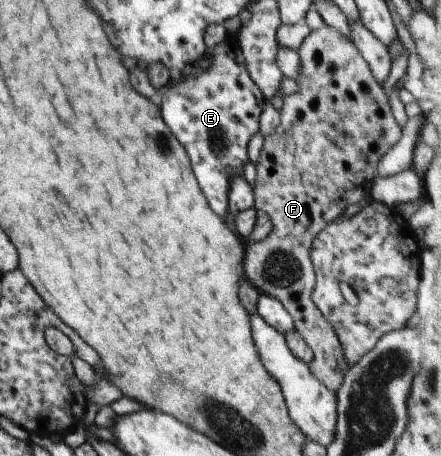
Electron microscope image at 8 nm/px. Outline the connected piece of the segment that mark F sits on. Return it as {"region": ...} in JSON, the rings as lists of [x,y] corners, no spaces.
{"region":[[[325,25],[310,30],[304,42],[296,49],[300,54],[298,90],[286,95],[282,101],[280,126],[263,138],[262,150],[256,162],[257,176],[254,182],[254,207],[268,214],[274,228],[268,238],[260,242],[248,240],[244,244],[243,276],[262,295],[277,298],[293,316],[295,329],[313,352],[309,368],[318,381],[336,393],[349,369],[344,351],[332,325],[312,302],[315,272],[310,252],[316,236],[342,215],[348,206],[348,190],[360,187],[364,196],[375,179],[378,162],[400,140],[402,130],[392,115],[389,99],[382,85],[374,78],[368,62],[351,38],[346,38],[332,26]]]}

